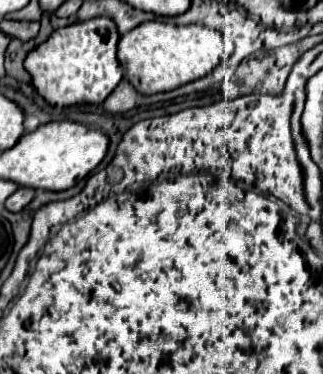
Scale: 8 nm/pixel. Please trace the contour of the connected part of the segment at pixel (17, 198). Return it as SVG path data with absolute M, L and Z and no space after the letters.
M17 188L17 190L7 198L5 208L7 208L9 212L19 212L19 210L23 210L23 208L31 202L31 198L33 198L33 190L31 190L31 188Z

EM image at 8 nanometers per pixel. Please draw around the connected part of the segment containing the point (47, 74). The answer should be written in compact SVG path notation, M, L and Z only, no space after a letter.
M111 18L75 22L55 30L43 44L33 48L23 66L31 74L37 94L51 106L101 104L123 80L123 68L115 56L117 42L119 34Z

